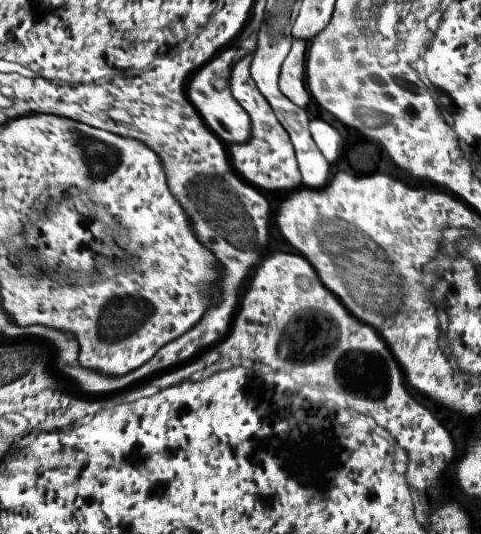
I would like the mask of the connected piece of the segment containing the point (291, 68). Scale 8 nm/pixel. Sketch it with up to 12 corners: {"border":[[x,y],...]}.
{"border":[[293,40],[279,78],[281,92],[301,108],[313,102],[305,88],[303,40]]}

